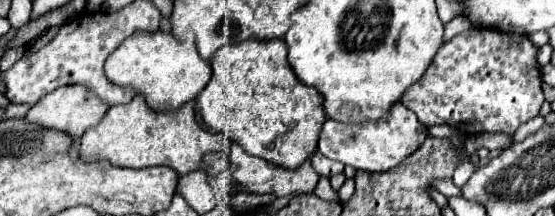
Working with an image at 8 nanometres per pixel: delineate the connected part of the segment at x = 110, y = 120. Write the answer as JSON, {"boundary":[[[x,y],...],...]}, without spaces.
{"boundary":[[[138,95],[126,105],[110,107],[102,121],[80,137],[82,161],[108,161],[114,167],[144,169],[154,165],[166,165],[182,175],[194,169],[206,169],[204,155],[208,153],[228,155],[230,141],[222,133],[210,133],[198,127],[194,119],[194,101],[182,105],[178,111],[172,113],[156,113]]]}

